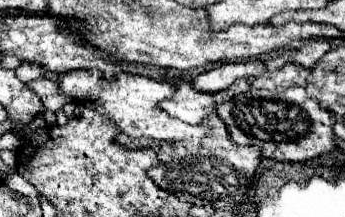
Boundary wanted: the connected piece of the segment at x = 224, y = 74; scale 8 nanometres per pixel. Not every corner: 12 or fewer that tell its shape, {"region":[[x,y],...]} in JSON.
{"region":[[260,59],[222,63],[192,79],[196,91],[220,91],[236,79],[260,77]]}

